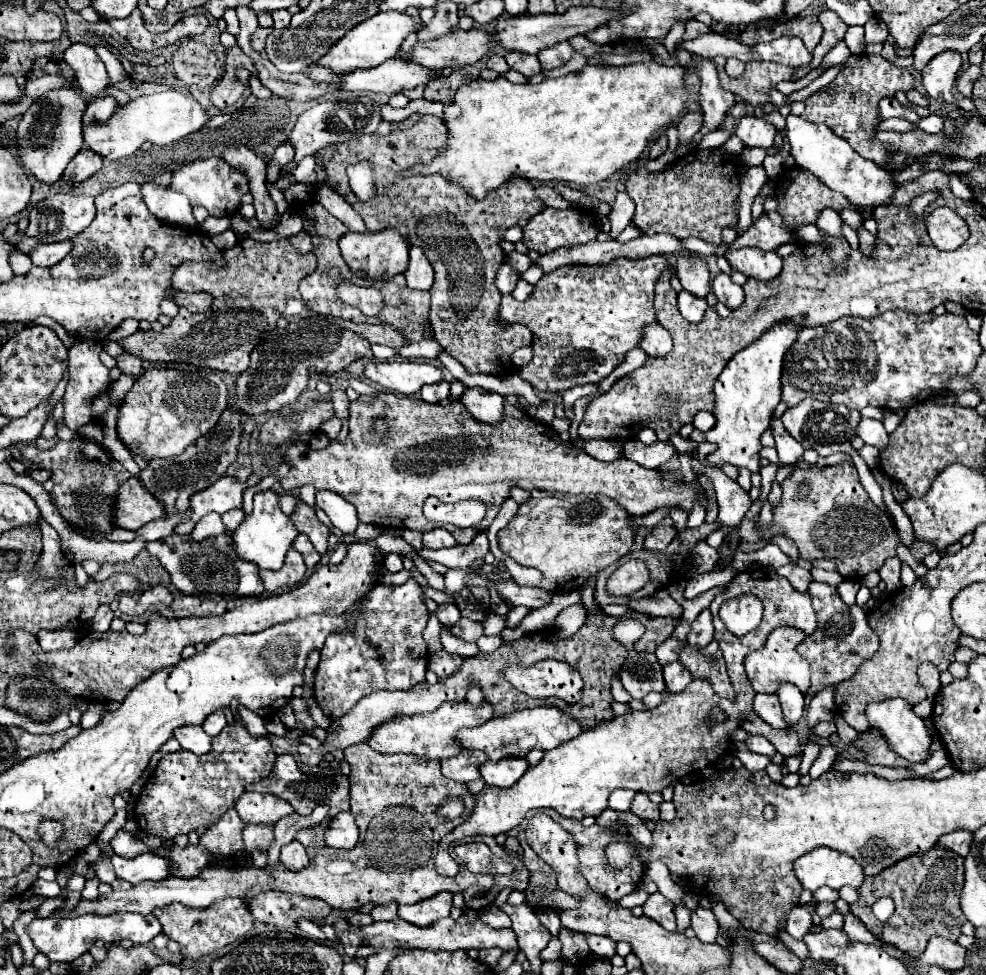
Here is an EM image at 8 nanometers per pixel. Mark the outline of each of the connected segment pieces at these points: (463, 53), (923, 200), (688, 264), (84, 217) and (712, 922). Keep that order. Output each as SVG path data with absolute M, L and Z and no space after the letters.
M452 30L448 36L440 36L430 42L416 42L412 46L412 54L398 50L396 58L406 62L422 64L428 68L462 68L478 62L488 50L494 50L492 34L486 30Z
M926 192L924 196L918 196L914 202L912 202L912 212L916 214L916 216L920 216L922 212L924 212L924 208L930 204L930 202L934 202L934 198L936 198L936 192Z
M682 254L682 256L678 256L676 276L680 278L684 290L688 290L688 292L692 292L696 296L706 296L710 292L708 266L696 254Z
M56 194L30 210L30 224L24 234L44 244L64 242L86 230L94 214L92 196Z
M696 908L696 910L692 910L692 930L696 932L696 938L700 942L716 942L720 926L718 926L718 920L714 918L712 910Z

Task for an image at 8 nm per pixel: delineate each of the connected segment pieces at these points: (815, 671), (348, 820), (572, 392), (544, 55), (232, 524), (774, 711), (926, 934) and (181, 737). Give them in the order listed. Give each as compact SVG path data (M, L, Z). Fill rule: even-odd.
M812 582L808 594L812 598L812 608L818 616L818 628L796 646L796 652L802 658L806 658L812 668L812 682L810 688L804 692L804 696L814 698L826 686L834 686L844 680L850 680L858 672L862 662L872 658L874 652L878 650L878 636L868 626L866 610L862 610L858 604L854 606L844 604L834 586L828 586L824 582Z
M352 812L336 814L324 832L324 842L330 848L354 848L358 842L358 828Z
M588 383L585 385L576 386L572 389L568 389L568 390L564 391L563 404L564 404L564 406L573 408L574 403L577 399L579 399L583 396L594 394L597 391L598 391L597 383Z
M560 42L560 44L552 46L552 48L542 50L538 54L538 60L540 60L540 64L542 64L544 70L552 70L552 68L564 66L570 60L572 52L574 52L574 48L570 46L570 42Z
M232 510L232 512L222 514L222 522L224 522L226 530L230 530L230 532L236 530L244 522L244 518L246 518L246 514L242 510Z
M756 694L754 712L774 728L788 728L788 722L784 720L776 694Z
M934 846L924 856L912 856L908 860L900 860L892 868L886 868L878 876L866 878L864 884L858 888L858 900L850 904L850 912L864 922L864 926L882 942L894 944L902 952L910 956L920 956L924 952L928 940L932 936L944 936L950 940L958 940L960 926L966 922L964 914L960 912L958 898L964 884L964 858L948 852L940 846ZM884 896L890 896L896 904L896 910L890 920L880 922L872 914L872 904ZM952 914L956 918L954 926L946 926L944 916Z
M180 726L174 732L174 738L180 742L180 746L188 752L194 752L196 756L208 754L212 738L204 732L202 726Z

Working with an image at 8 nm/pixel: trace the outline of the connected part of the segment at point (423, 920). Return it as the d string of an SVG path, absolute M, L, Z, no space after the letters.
M440 892L432 896L432 900L422 900L420 904L412 904L412 906L398 906L398 916L414 926L426 928L438 922L440 918L448 916L450 908L452 908L452 894Z

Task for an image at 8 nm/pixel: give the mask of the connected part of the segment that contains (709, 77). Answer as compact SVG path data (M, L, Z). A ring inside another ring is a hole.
M694 56L698 62L696 72L700 74L700 105L704 112L704 132L714 132L722 126L728 110L734 106L734 94L722 90L718 82L716 66L700 56Z

